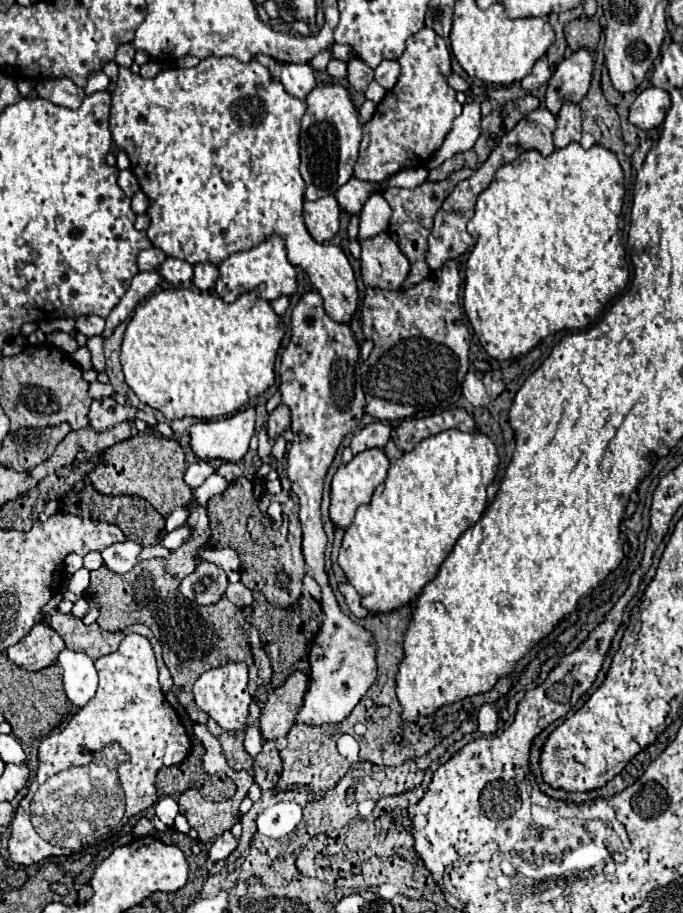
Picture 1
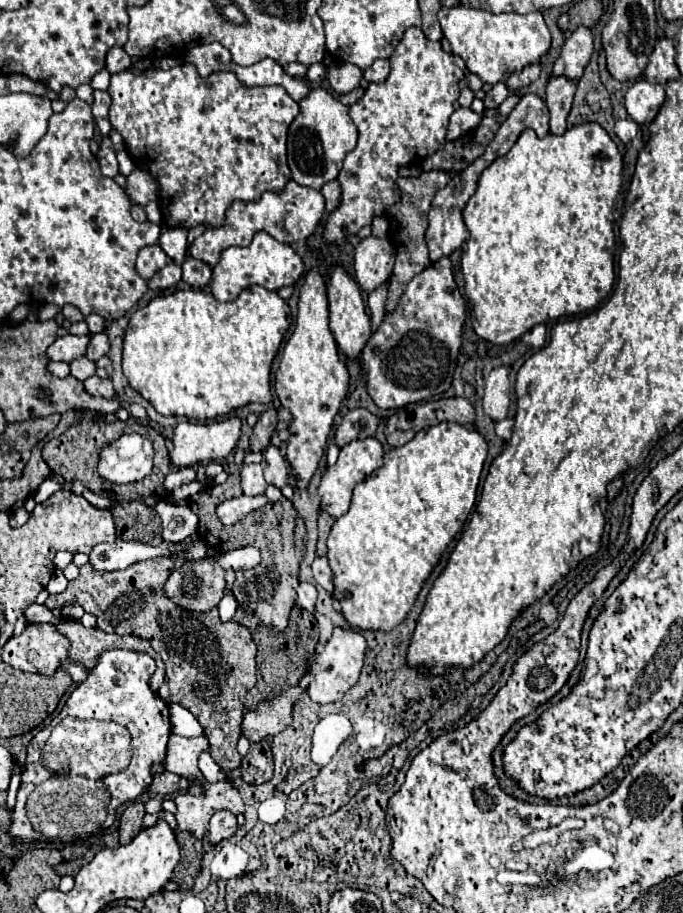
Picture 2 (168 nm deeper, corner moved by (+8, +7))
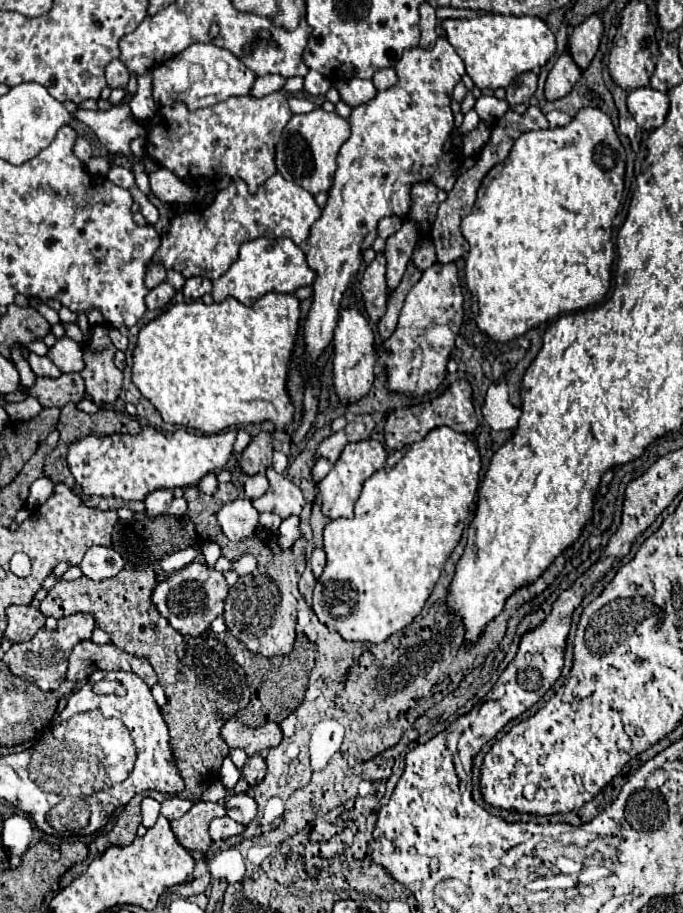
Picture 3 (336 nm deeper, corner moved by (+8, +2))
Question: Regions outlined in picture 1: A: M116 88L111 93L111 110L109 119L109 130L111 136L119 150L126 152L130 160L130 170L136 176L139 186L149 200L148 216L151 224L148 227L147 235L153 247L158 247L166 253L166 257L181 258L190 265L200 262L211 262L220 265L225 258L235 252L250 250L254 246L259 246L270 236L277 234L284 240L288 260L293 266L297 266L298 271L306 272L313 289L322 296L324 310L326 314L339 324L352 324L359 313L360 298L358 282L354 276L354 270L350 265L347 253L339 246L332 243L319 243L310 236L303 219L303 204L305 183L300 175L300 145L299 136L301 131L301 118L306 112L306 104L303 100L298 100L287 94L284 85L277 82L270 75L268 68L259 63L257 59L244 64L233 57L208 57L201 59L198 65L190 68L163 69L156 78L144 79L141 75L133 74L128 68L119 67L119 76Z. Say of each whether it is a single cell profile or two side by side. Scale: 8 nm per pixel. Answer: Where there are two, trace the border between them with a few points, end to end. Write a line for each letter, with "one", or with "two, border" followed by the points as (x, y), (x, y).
A: one

